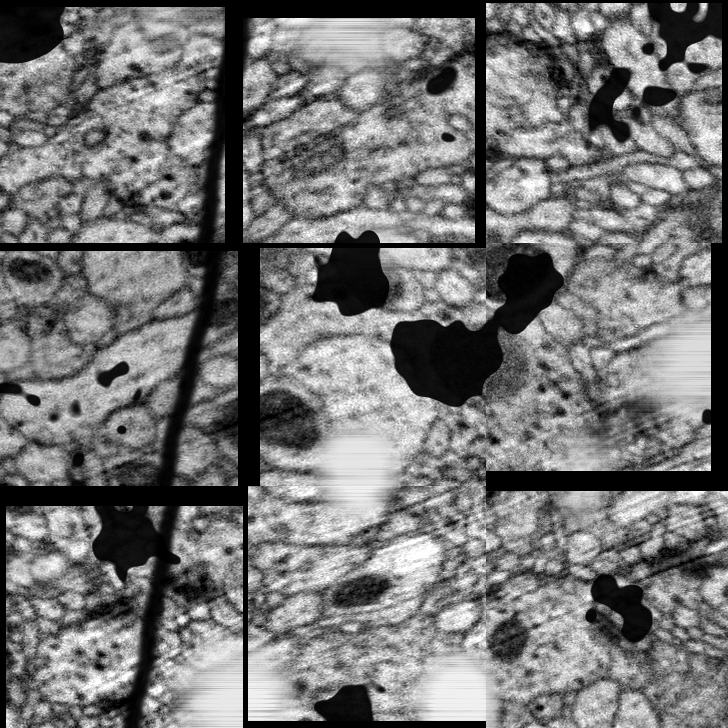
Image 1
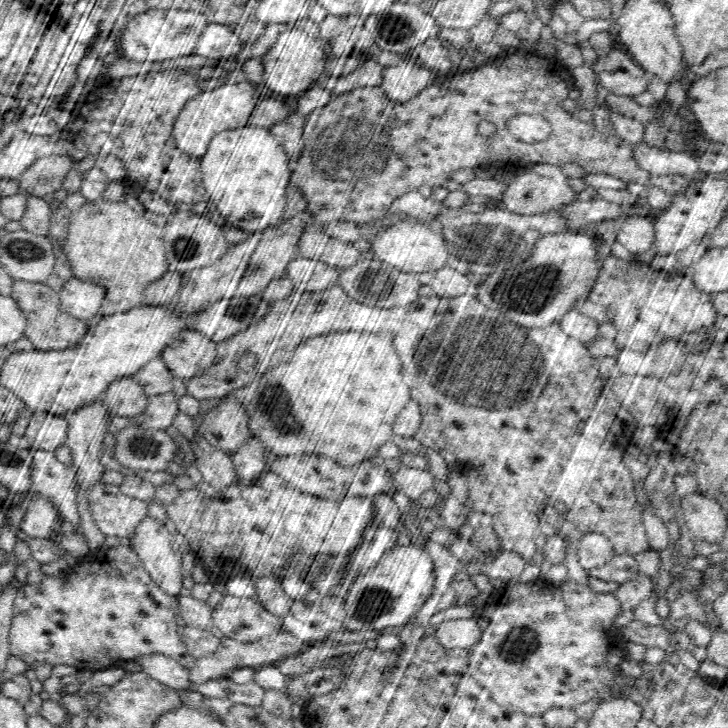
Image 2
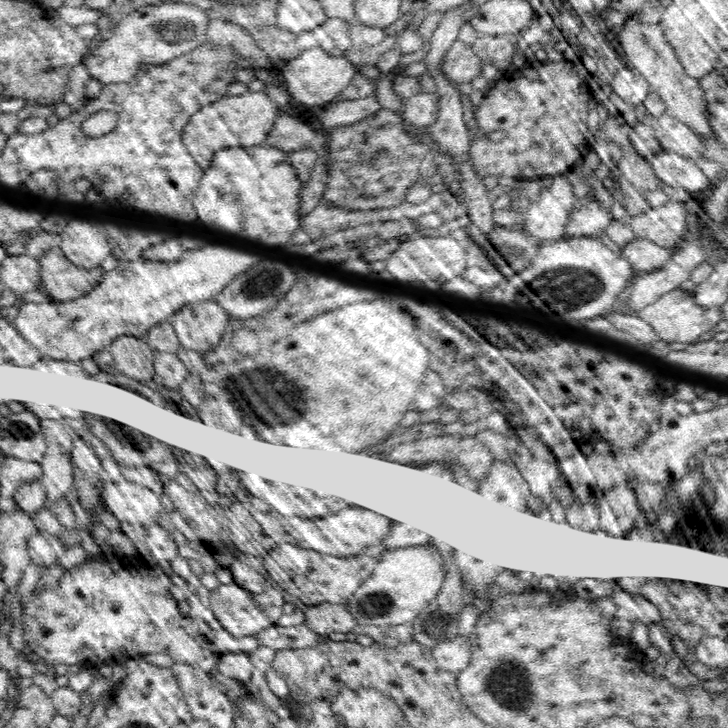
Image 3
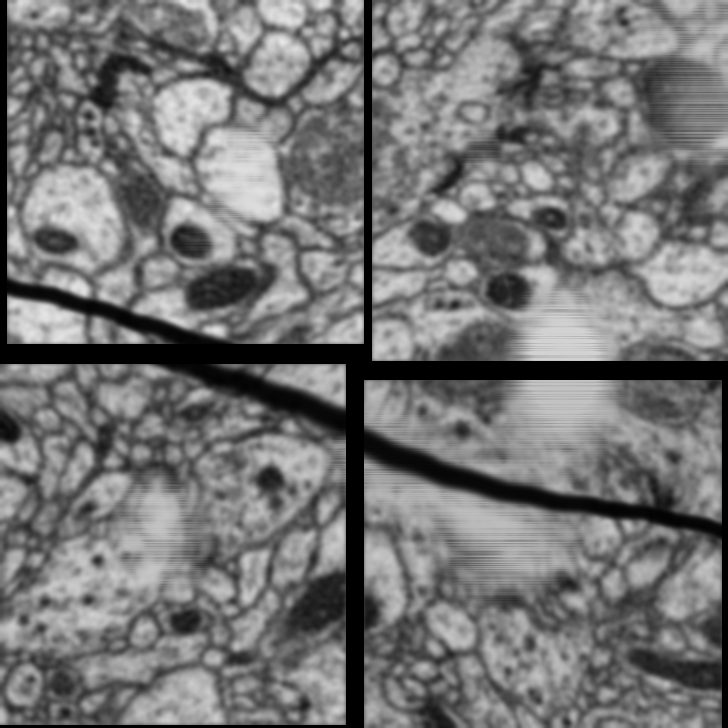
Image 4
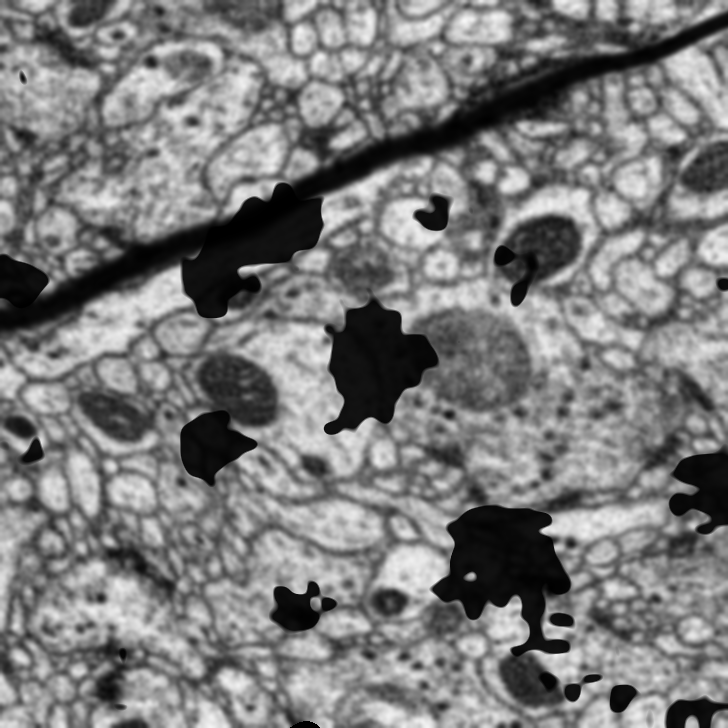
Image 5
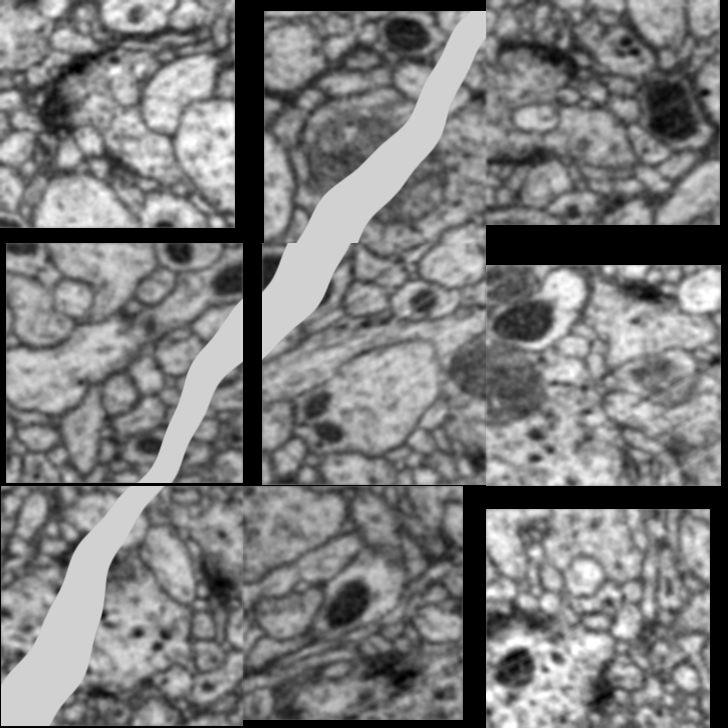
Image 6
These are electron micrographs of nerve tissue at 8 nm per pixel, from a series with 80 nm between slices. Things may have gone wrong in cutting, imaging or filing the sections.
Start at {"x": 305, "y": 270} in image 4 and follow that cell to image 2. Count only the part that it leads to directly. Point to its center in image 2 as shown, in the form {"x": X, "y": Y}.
{"x": 313, "y": 276}

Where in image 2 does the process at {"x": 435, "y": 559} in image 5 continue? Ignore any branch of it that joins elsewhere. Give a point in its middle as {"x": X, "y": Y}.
{"x": 392, "y": 593}

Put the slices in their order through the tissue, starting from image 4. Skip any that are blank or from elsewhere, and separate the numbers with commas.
4, 6, 2, 1, 3, 5

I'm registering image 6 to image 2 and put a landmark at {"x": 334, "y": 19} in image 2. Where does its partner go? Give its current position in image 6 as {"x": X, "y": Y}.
{"x": 340, "y": 19}

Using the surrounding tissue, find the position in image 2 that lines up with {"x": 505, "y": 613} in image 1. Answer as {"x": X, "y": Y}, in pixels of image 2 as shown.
{"x": 513, "y": 623}

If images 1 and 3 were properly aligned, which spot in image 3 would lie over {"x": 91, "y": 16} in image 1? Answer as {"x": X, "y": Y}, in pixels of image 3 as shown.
{"x": 99, "y": 0}

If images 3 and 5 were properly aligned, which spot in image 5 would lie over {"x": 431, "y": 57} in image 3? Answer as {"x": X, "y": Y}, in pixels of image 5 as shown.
{"x": 399, "y": 74}

